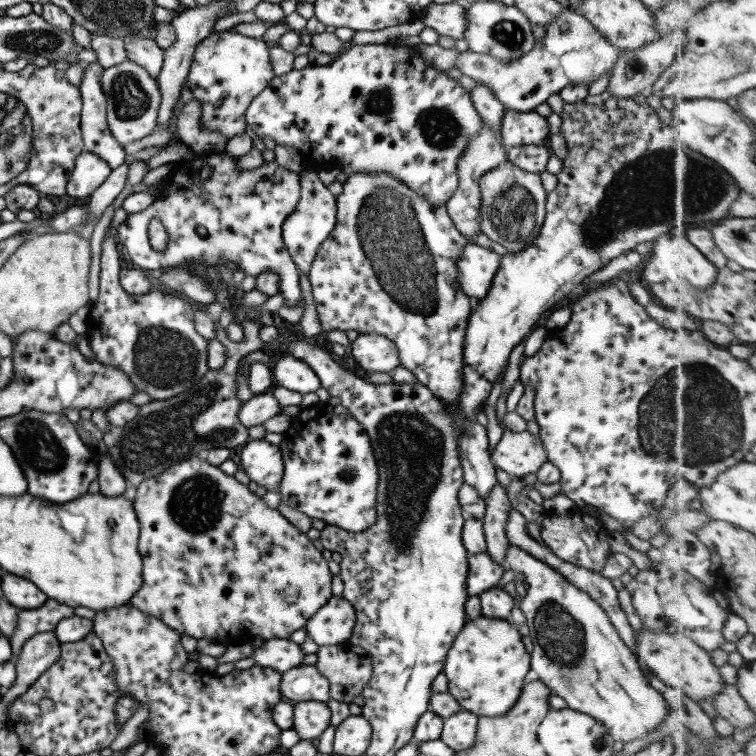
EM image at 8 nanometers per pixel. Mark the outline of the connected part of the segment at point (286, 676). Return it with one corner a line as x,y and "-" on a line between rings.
298,665
280,674
279,693
293,704
304,701
327,703
330,700
328,683
314,666

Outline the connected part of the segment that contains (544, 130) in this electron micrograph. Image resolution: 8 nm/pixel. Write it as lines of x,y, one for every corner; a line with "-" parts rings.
505,109
499,124
499,137
510,147
525,145
544,145
547,143
549,130
546,118
535,113
517,112

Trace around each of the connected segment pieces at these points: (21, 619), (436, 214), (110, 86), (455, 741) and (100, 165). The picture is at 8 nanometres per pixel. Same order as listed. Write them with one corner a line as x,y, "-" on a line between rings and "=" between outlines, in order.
47,599
39,608
33,610
18,610
15,632
11,634
9,644
11,646
11,663
17,663
17,654
23,646
23,642
37,633
49,632
55,628
59,620
73,615
74,607
61,604
53,599
=
351,173
342,187
341,194
334,198
336,214
333,229
330,236
318,244
307,274
313,307
322,330
324,334
331,330
353,330
358,335
374,333
395,344
399,366
409,370
417,378
417,383
425,385
432,395
445,403
447,413
457,417
457,427
461,429
457,438
461,477
485,501
496,482
485,427
475,419
465,420
459,404
455,404
463,383
464,331
467,317
473,311
469,297
461,291
455,279
458,271
456,261
466,246
466,238
451,223
444,204
430,204
389,173
=
127,59
114,66
103,68
99,84
101,84
101,92
106,98
107,128
113,138
121,146
125,146
133,140
148,136
155,126
157,108
159,100
161,100
156,79
141,66
=
463,710
443,719
438,740
454,753
468,750
476,740
476,719
477,716
=
82,150
75,157
64,195
76,199
90,196
105,181
110,172
111,168
99,156

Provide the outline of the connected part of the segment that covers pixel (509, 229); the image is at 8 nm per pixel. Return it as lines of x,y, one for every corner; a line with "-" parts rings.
505,160
484,172
478,180
480,191
480,233
505,247
508,253
524,250
537,237
544,220
546,193
539,175

